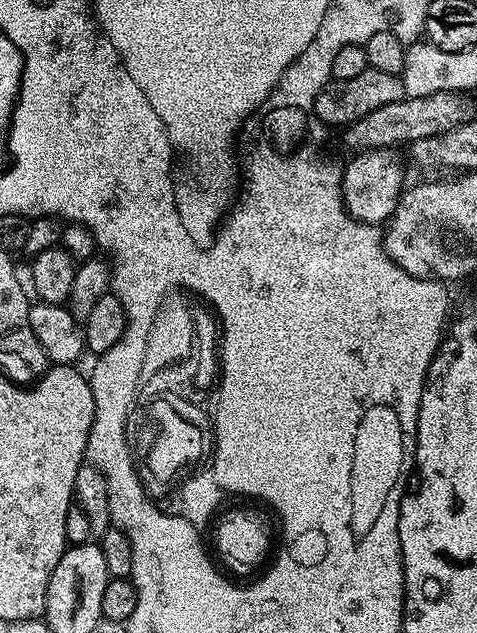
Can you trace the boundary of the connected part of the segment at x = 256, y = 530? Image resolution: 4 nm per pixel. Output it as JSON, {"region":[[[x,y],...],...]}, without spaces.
{"region":[[[233,490],[233,494],[225,494],[223,498],[227,500],[217,500],[215,508],[207,514],[199,542],[205,554],[202,555],[204,563],[208,565],[208,571],[213,571],[222,577],[222,581],[227,584],[233,584],[239,590],[254,590],[258,587],[267,571],[271,571],[276,562],[283,561],[283,552],[275,550],[275,538],[277,534],[285,534],[285,517],[283,513],[271,508],[271,504],[261,504],[253,502],[248,492],[239,492]]]}

